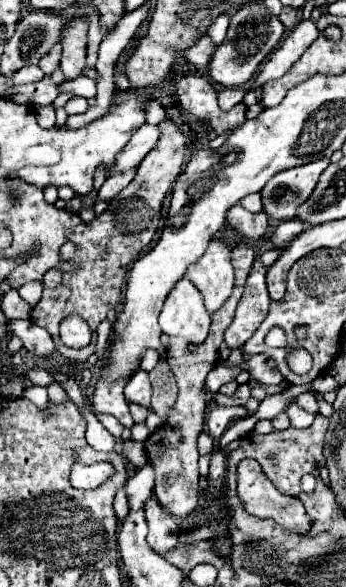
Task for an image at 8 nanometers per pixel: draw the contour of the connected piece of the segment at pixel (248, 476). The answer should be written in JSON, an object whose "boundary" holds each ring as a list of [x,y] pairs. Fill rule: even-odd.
{"boundary":[[[244,459],[238,463],[238,471],[236,471],[236,491],[238,491],[238,499],[242,501],[242,507],[254,515],[254,517],[268,517],[272,521],[276,521],[278,525],[282,525],[284,529],[290,529],[296,535],[308,535],[310,527],[312,527],[309,519],[303,519],[303,504],[295,503],[296,497],[281,494],[272,484],[272,481],[264,475],[264,471],[260,469],[258,461],[254,459]],[[295,513],[297,524],[295,525]]]}

